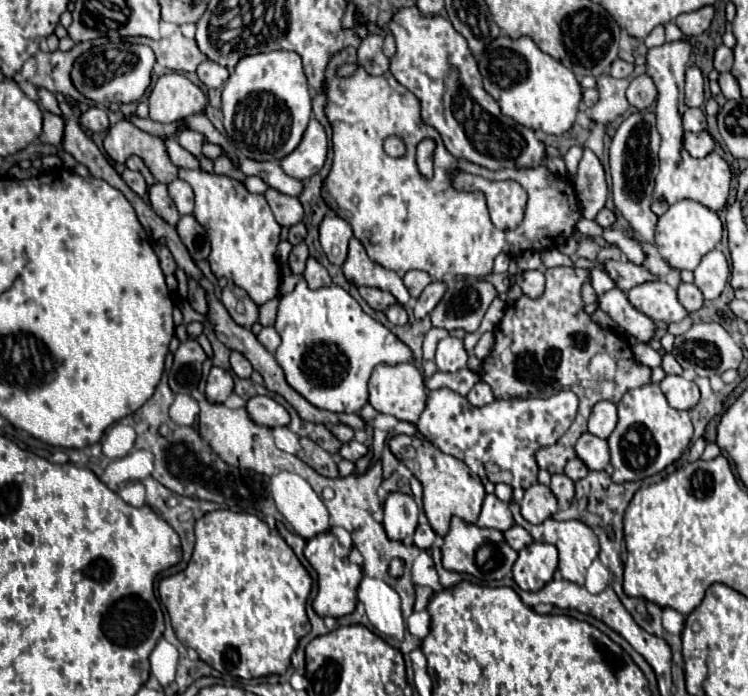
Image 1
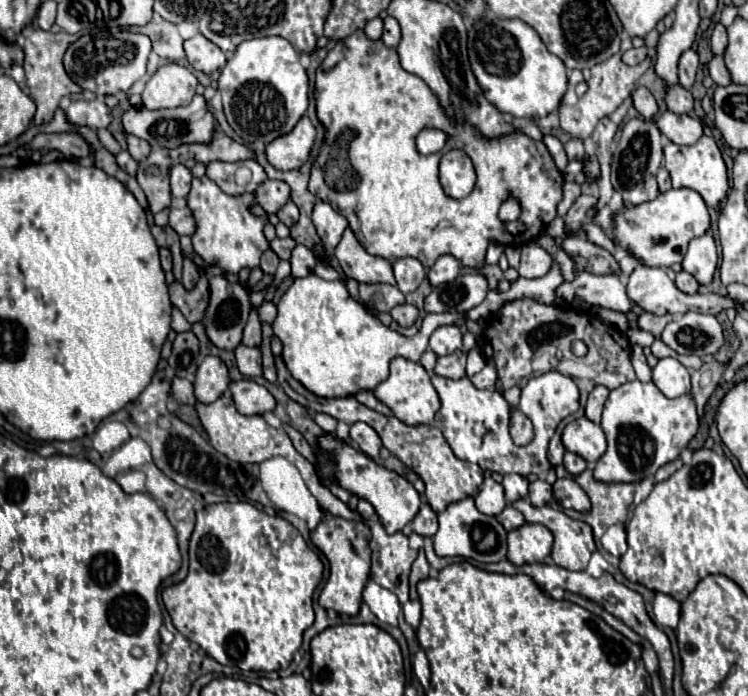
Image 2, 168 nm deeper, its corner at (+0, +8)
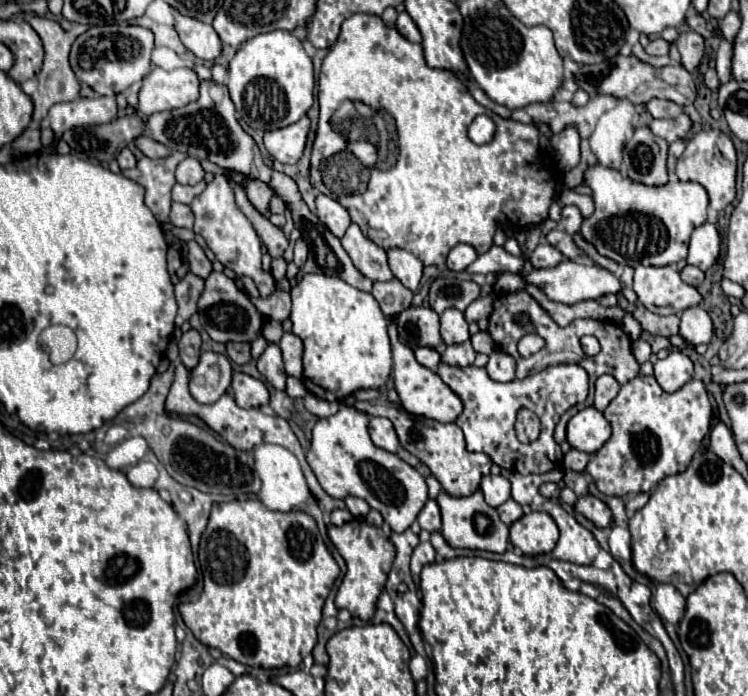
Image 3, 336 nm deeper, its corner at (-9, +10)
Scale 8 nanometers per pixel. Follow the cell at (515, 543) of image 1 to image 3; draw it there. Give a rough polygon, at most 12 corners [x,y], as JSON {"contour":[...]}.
{"contour":[[513,499],[497,507],[505,525],[511,525],[523,515],[519,503]]}

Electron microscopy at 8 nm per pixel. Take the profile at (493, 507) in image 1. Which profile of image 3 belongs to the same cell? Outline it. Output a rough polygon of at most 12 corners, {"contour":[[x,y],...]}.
{"contour":[[485,475],[481,491],[491,507],[511,497],[511,483],[503,475]]}

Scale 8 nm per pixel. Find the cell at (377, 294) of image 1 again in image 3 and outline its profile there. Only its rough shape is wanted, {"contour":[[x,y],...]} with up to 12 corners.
{"contour":[[399,279],[375,281],[371,293],[387,317],[405,311],[413,293]]}

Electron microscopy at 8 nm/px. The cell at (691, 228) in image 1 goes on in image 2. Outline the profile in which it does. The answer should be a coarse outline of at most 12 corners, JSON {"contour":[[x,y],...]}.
{"contour":[[694,189],[626,207],[616,243],[670,267],[710,229]]}

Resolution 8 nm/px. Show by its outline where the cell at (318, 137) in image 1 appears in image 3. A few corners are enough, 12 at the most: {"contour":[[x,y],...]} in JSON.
{"contour":[[309,117],[267,131],[263,145],[273,159],[295,163],[303,155]]}

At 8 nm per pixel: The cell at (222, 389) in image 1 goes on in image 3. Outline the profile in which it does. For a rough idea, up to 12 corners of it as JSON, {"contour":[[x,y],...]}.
{"contour":[[203,351],[191,369],[197,403],[215,403],[231,385],[231,361]]}

